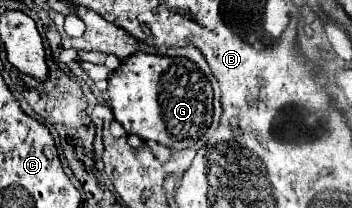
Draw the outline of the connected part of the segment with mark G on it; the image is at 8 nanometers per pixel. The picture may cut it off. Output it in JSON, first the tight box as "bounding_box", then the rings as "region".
{"bounding_box":[107,51,213,151],"region":[[[137,51],[111,73],[107,103],[127,135],[155,141],[173,151],[193,147],[209,129],[213,115],[213,89],[205,73],[185,57],[161,57]]]}

